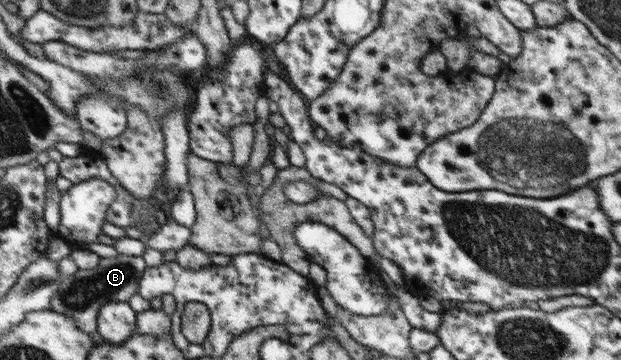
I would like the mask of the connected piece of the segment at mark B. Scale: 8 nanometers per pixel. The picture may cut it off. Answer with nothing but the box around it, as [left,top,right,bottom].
[50,254,146,335]

